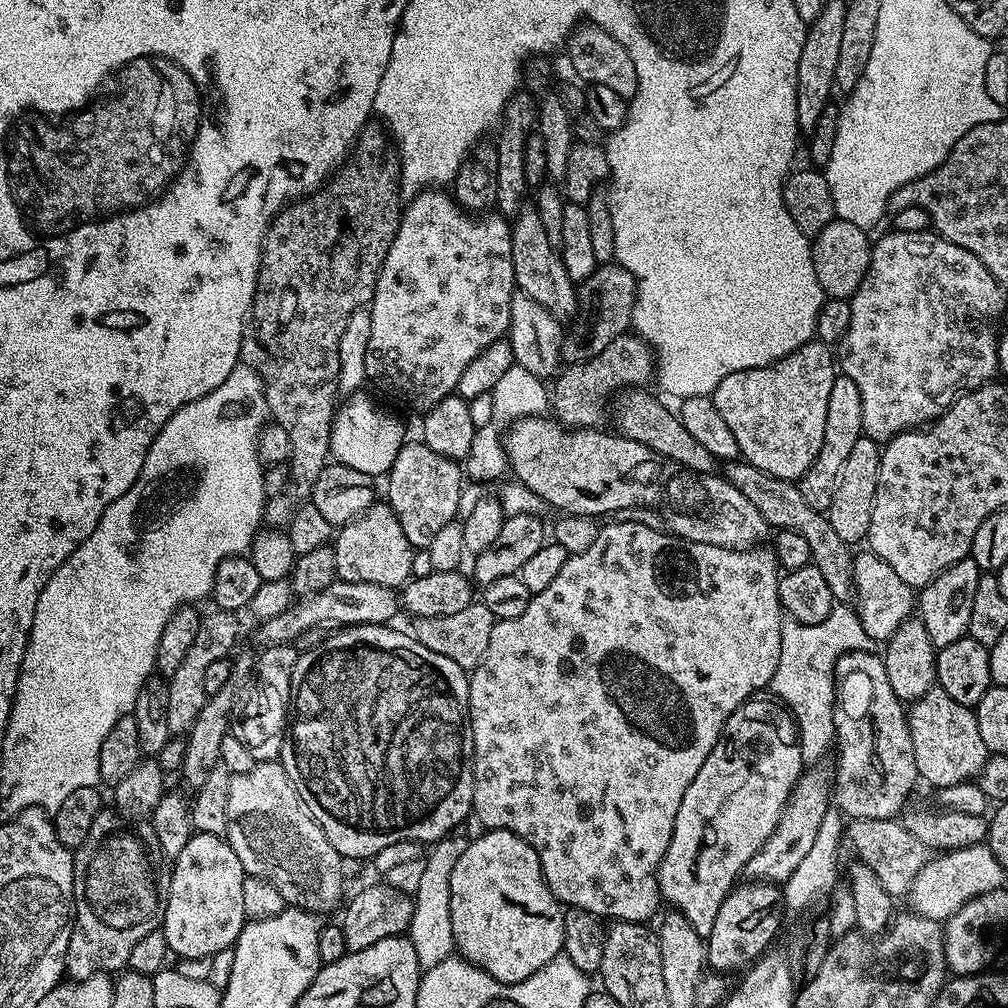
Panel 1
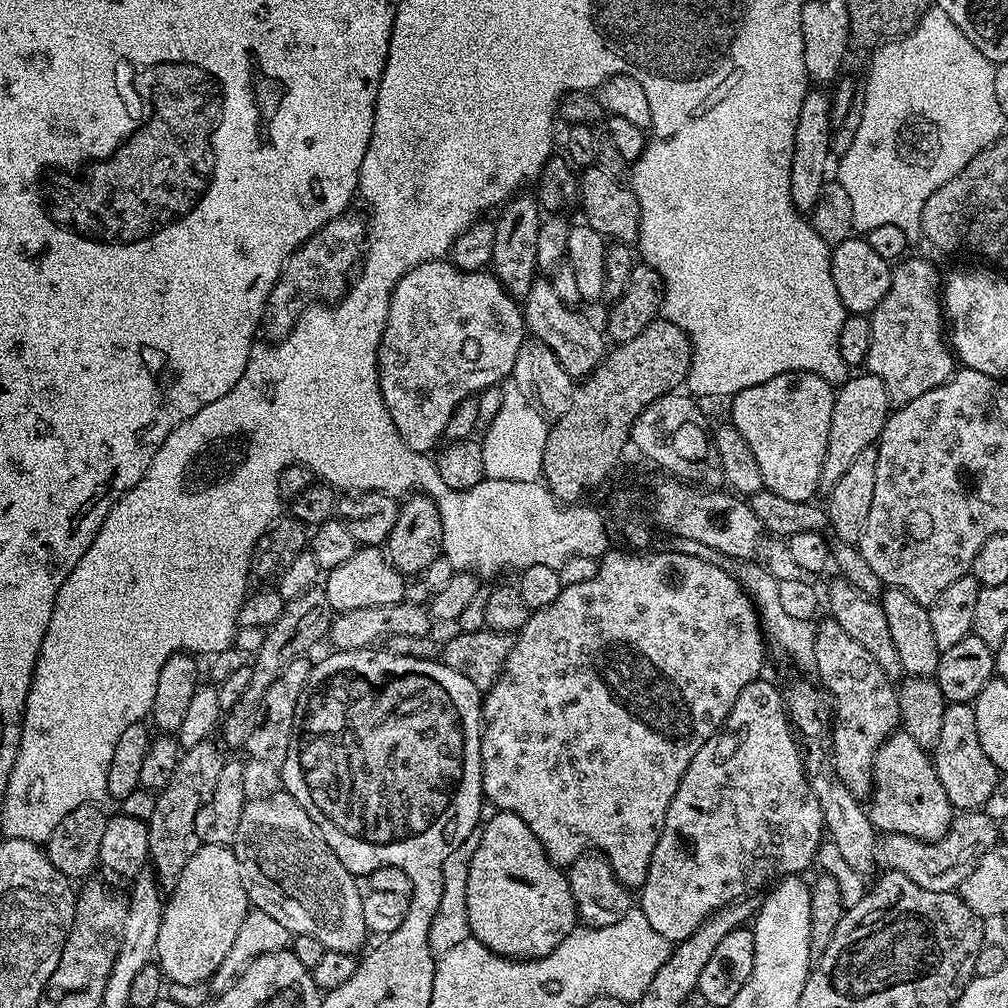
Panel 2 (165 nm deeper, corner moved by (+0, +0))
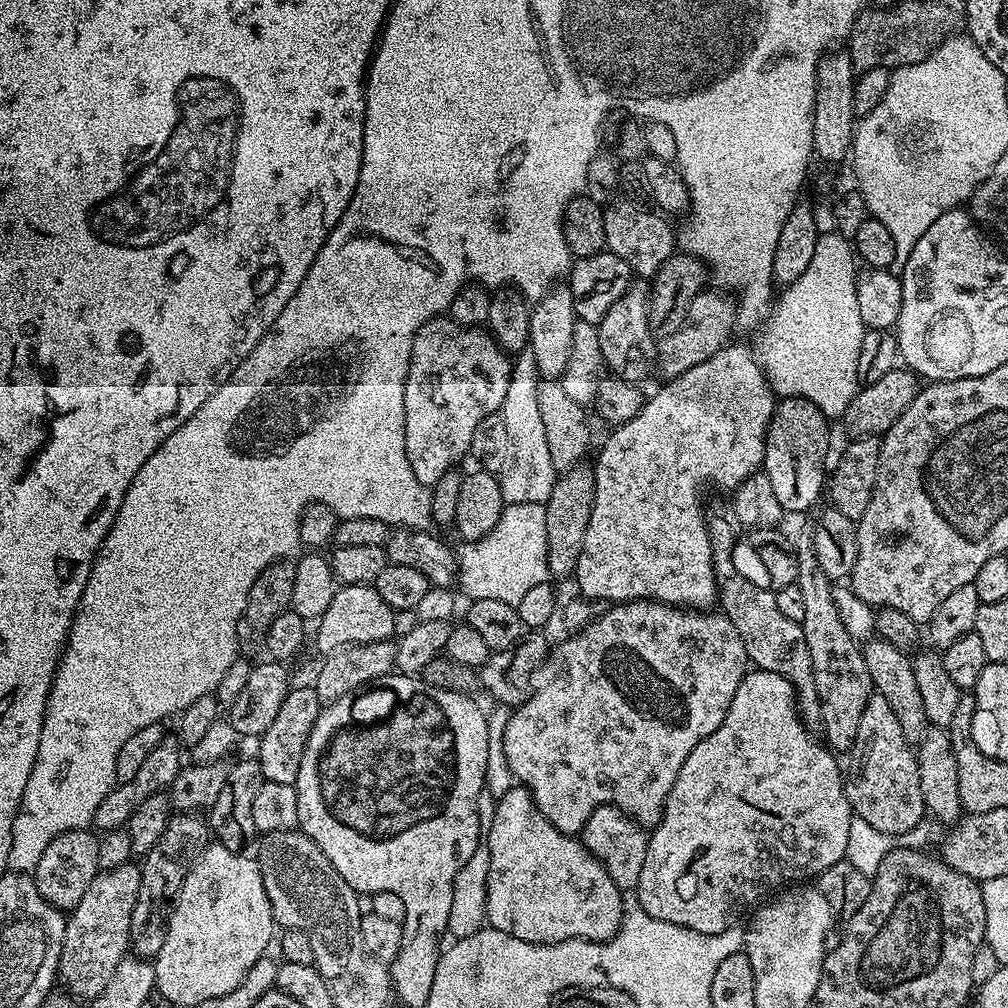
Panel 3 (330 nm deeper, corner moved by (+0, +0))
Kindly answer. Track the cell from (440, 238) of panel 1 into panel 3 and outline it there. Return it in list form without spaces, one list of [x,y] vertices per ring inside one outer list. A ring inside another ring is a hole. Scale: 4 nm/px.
[[[433,318],[412,339],[412,357],[404,383],[404,433],[406,458],[414,478],[427,486],[434,485],[446,470],[457,467],[470,450],[474,430],[487,415],[501,411],[510,383],[513,361],[492,333],[480,326],[457,324],[451,318]]]

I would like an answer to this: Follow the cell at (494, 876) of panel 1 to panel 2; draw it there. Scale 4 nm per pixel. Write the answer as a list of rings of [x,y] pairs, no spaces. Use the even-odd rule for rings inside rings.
[[[497,811],[483,825],[474,862],[468,867],[466,878],[466,910],[468,931],[478,942],[482,942],[499,956],[514,960],[536,960],[550,954],[566,937],[578,927],[574,894],[568,885],[567,875],[546,854],[542,842],[512,812]]]

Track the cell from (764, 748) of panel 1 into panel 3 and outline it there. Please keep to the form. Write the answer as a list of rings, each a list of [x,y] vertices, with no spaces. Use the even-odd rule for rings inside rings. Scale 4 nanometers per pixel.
[[[749,670],[749,672],[744,675],[742,682],[738,686],[738,690],[734,690],[734,702],[730,702],[730,710],[726,710],[726,718],[722,718],[722,726],[718,726],[718,730],[714,730],[714,734],[710,734],[702,742],[698,742],[698,746],[694,746],[694,750],[690,750],[690,754],[686,758],[686,762],[682,762],[682,770],[678,770],[678,778],[674,778],[674,786],[670,786],[670,794],[664,803],[664,812],[662,815],[660,815],[660,821],[658,821],[657,824],[651,829],[648,837],[648,849],[646,850],[646,863],[642,866],[642,878],[638,878],[638,882],[636,883],[636,887],[634,889],[634,895],[640,899],[637,900],[638,907],[640,907],[642,911],[644,911],[646,914],[650,914],[654,918],[662,918],[662,922],[670,922],[671,924],[677,924],[683,928],[698,930],[698,934],[722,934],[722,930],[730,930],[731,928],[737,927],[737,925],[741,923],[740,915],[742,915],[744,911],[747,913],[749,909],[753,907],[753,905],[755,905],[757,902],[763,901],[769,894],[775,893],[777,890],[788,886],[783,886],[783,884],[788,884],[791,882],[791,880],[800,880],[796,882],[811,881],[808,880],[811,878],[811,876],[812,879],[819,877],[820,873],[826,871],[830,866],[834,866],[834,862],[845,859],[846,841],[850,838],[850,822],[852,821],[854,815],[850,802],[844,793],[845,777],[842,775],[842,768],[839,768],[839,766],[836,765],[835,758],[837,759],[837,757],[833,755],[833,753],[829,751],[829,749],[825,747],[825,745],[821,743],[819,739],[816,741],[812,736],[815,735],[813,735],[810,729],[804,725],[804,721],[800,718],[799,711],[796,707],[796,693],[792,690],[792,684],[786,678],[784,678],[782,674],[761,672],[759,670]]]

